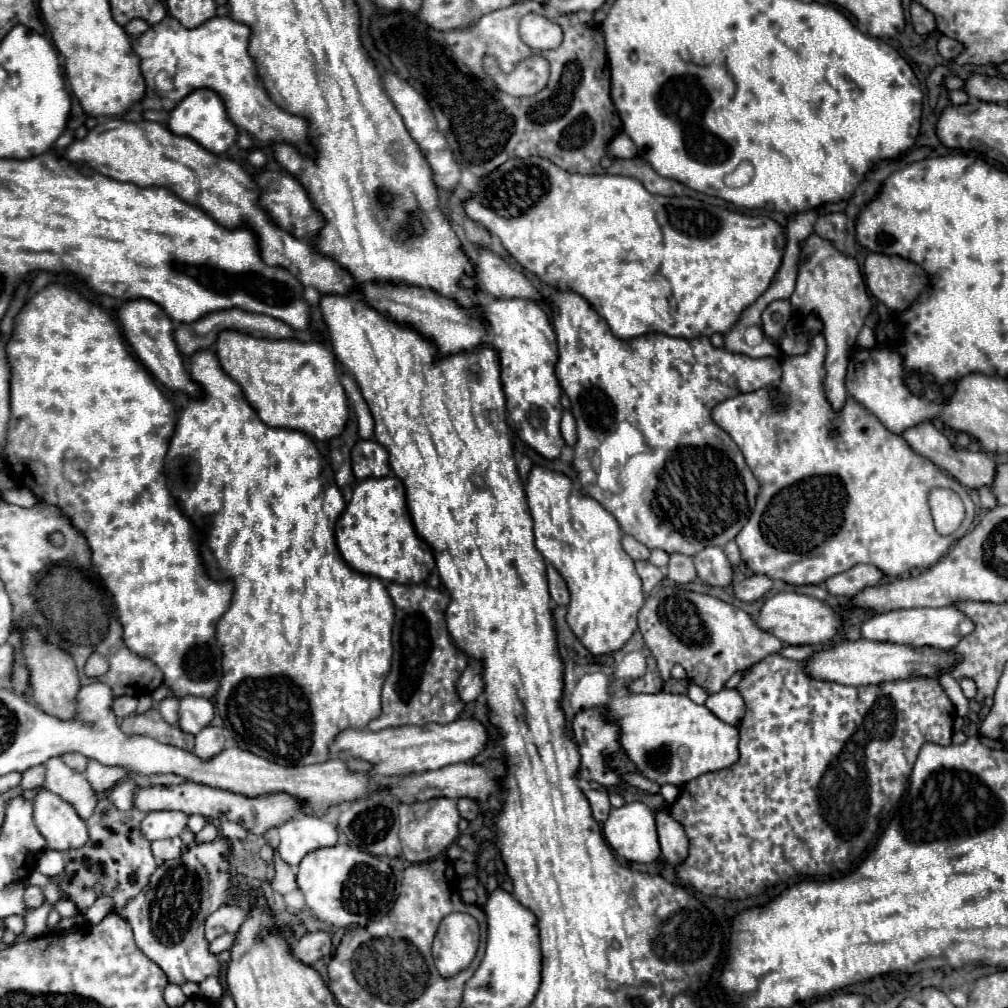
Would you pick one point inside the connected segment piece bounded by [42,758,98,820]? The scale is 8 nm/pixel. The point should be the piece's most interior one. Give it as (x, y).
(72, 786)

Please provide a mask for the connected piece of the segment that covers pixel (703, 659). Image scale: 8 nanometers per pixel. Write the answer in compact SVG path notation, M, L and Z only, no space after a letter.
M660 586L638 612L638 630L652 652L664 680L674 664L680 664L692 684L702 686L708 694L720 692L724 682L744 668L764 660L770 652L780 652L782 642L756 628L750 614L734 604L722 602L708 594L696 594L680 586Z

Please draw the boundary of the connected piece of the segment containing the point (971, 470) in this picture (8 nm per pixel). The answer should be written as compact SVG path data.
M922 422L910 430L902 432L902 438L906 440L906 444L920 456L928 458L930 462L934 462L938 468L946 470L948 474L952 474L962 486L966 488L980 488L980 486L990 486L992 478L994 478L994 468L996 462L984 454L984 452L972 452L972 450L956 450L950 440L932 424L932 422Z

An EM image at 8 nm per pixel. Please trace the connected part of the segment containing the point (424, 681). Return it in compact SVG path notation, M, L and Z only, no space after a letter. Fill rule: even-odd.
M388 584L388 594L396 606L392 632L394 658L382 690L382 714L368 724L368 730L378 732L406 724L424 726L428 722L448 724L464 710L464 702L456 692L456 682L470 662L466 652L458 646L454 648L454 640L446 628L444 612L450 604L450 596L444 590L436 590L426 584ZM424 692L430 694L430 700L428 696L422 698Z

